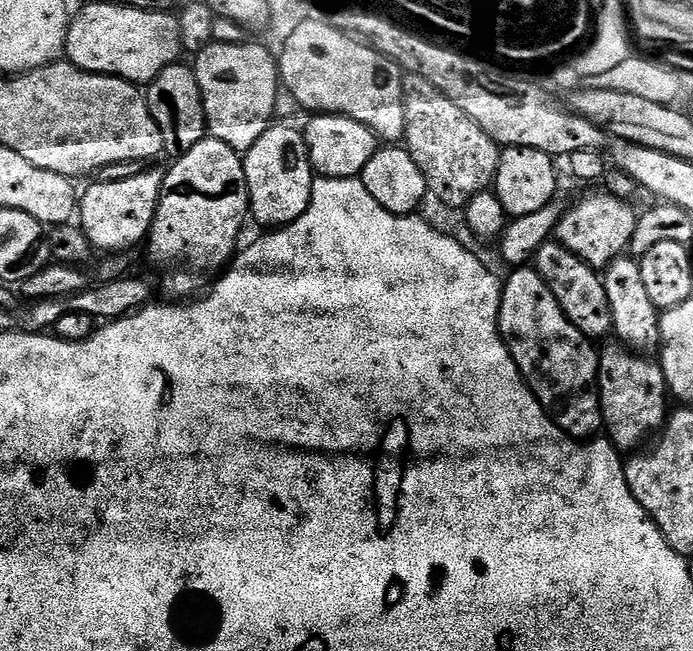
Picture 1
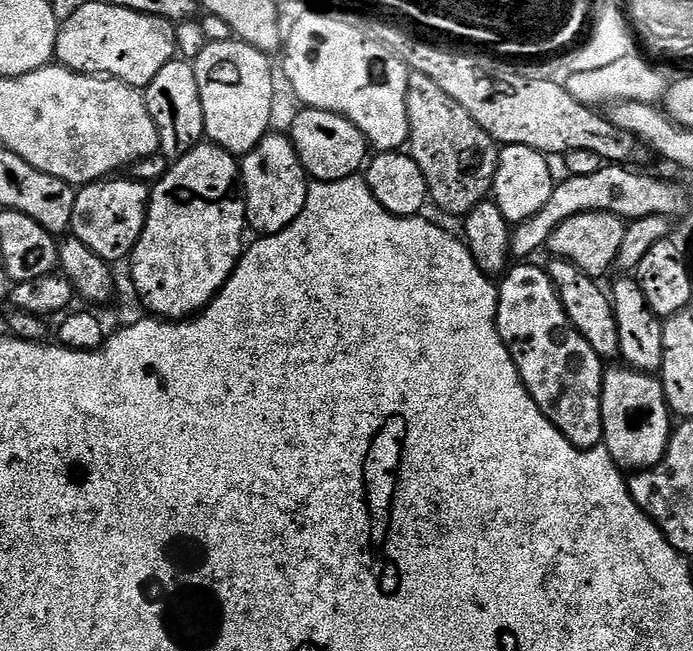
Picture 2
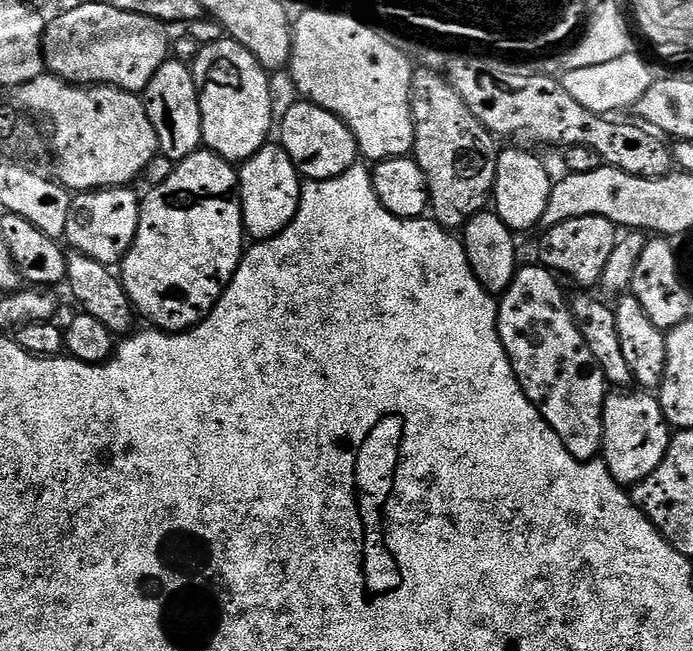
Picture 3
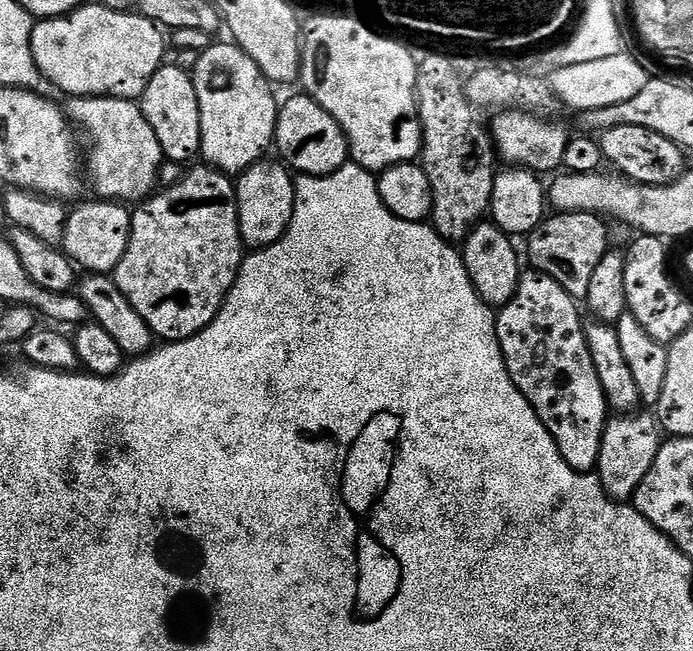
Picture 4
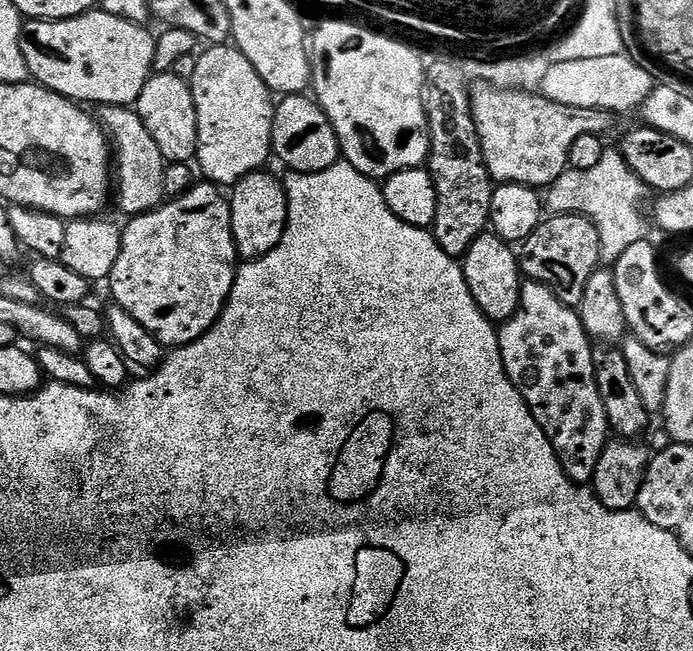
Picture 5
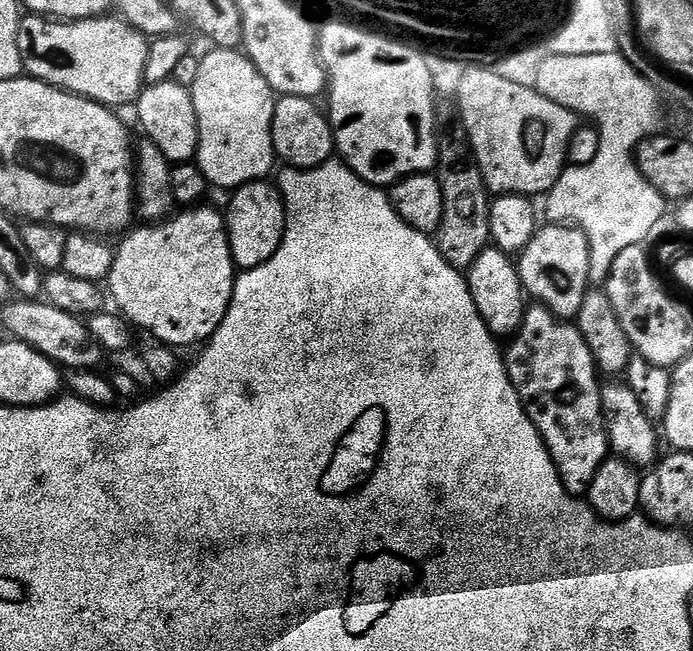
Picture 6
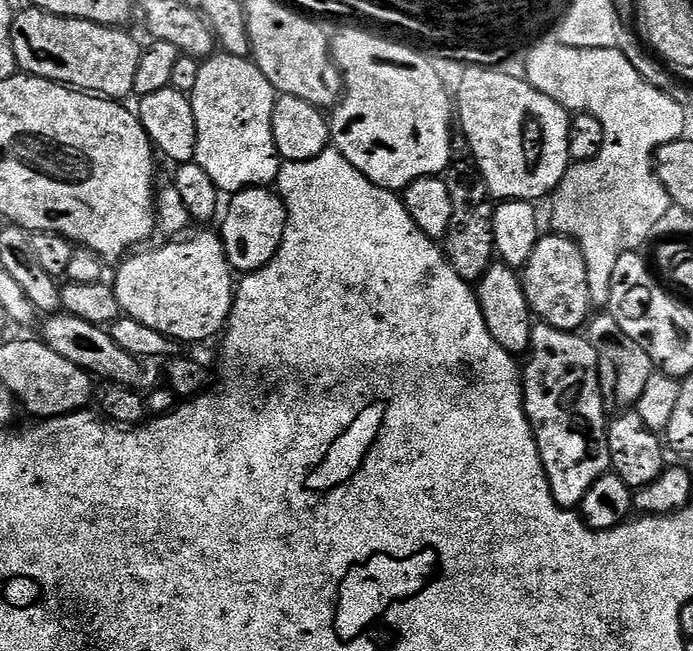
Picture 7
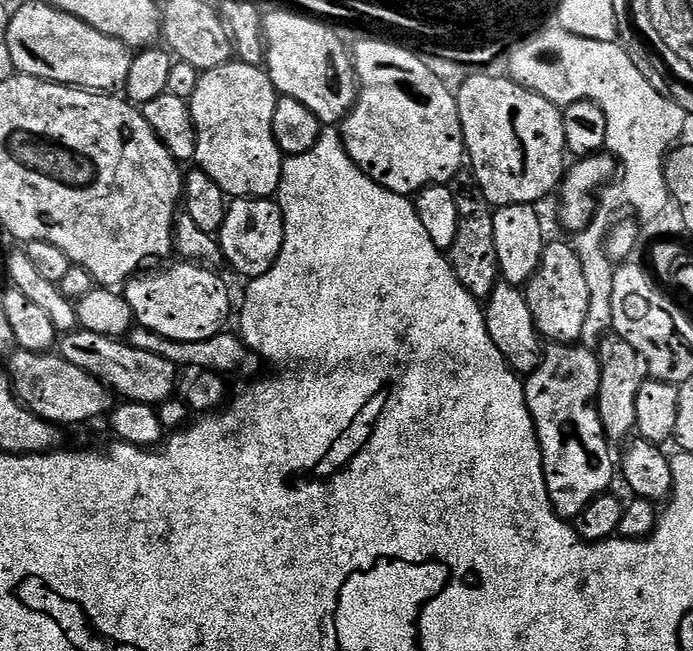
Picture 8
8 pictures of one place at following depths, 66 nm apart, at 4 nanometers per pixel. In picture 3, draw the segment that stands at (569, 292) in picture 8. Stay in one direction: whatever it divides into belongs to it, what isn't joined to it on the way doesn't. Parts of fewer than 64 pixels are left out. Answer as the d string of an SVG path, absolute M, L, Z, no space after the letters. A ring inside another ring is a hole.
M587 216L558 222L558 226L543 229L542 235L544 237L536 248L535 259L557 277L565 281L573 280L574 283L584 287L581 289L588 290L591 289L588 288L591 284L592 287L599 285L602 269L616 245L618 229L606 218Z

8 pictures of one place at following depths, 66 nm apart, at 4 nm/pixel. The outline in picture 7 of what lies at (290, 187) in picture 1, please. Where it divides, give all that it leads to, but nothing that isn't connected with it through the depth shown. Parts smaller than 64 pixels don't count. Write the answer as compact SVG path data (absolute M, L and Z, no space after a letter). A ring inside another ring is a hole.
M271 187L243 188L227 201L223 213L224 225L218 228L218 235L224 242L228 263L237 273L247 274L265 268L278 254L288 221L284 201ZM228 212L228 213L227 213Z

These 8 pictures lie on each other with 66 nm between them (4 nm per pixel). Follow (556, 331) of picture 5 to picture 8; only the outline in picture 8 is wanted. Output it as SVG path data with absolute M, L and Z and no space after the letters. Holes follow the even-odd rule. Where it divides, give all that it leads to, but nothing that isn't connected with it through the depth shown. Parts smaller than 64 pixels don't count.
M549 343L543 349L540 364L533 372L524 380L524 397L528 403L528 409L532 415L532 421L536 427L536 437L540 440L540 453L542 454L542 466L544 467L544 477L546 478L546 490L550 494L550 502L554 506L556 513L561 518L575 518L580 515L582 510L586 510L586 506L590 506L590 502L594 502L594 498L605 495L609 491L608 488L612 484L612 468L614 472L614 460L612 464L612 452L610 441L604 435L604 427L602 426L602 418L598 414L598 390L600 389L600 358L599 355L591 348L585 348L579 343L574 344L554 344Z

